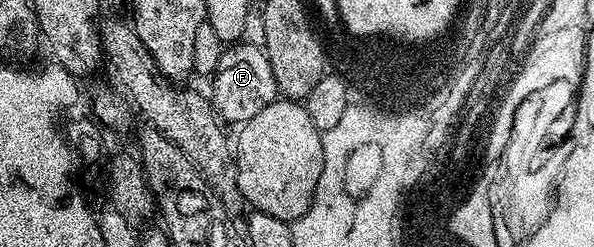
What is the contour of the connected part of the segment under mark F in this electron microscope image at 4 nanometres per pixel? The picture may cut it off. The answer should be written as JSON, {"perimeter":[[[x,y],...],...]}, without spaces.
{"perimeter":[[[236,43],[222,51],[213,80],[215,82],[211,104],[220,119],[226,123],[244,124],[256,113],[261,112],[267,104],[275,102],[279,96],[269,57],[260,45],[247,43]]]}

